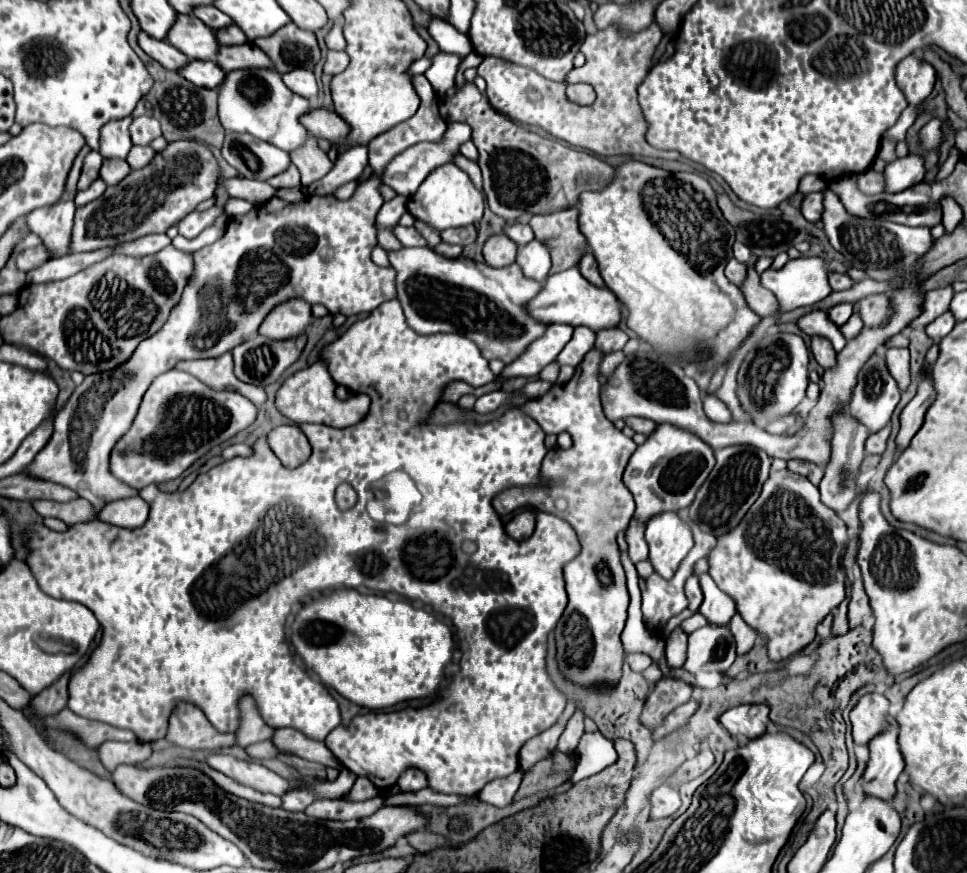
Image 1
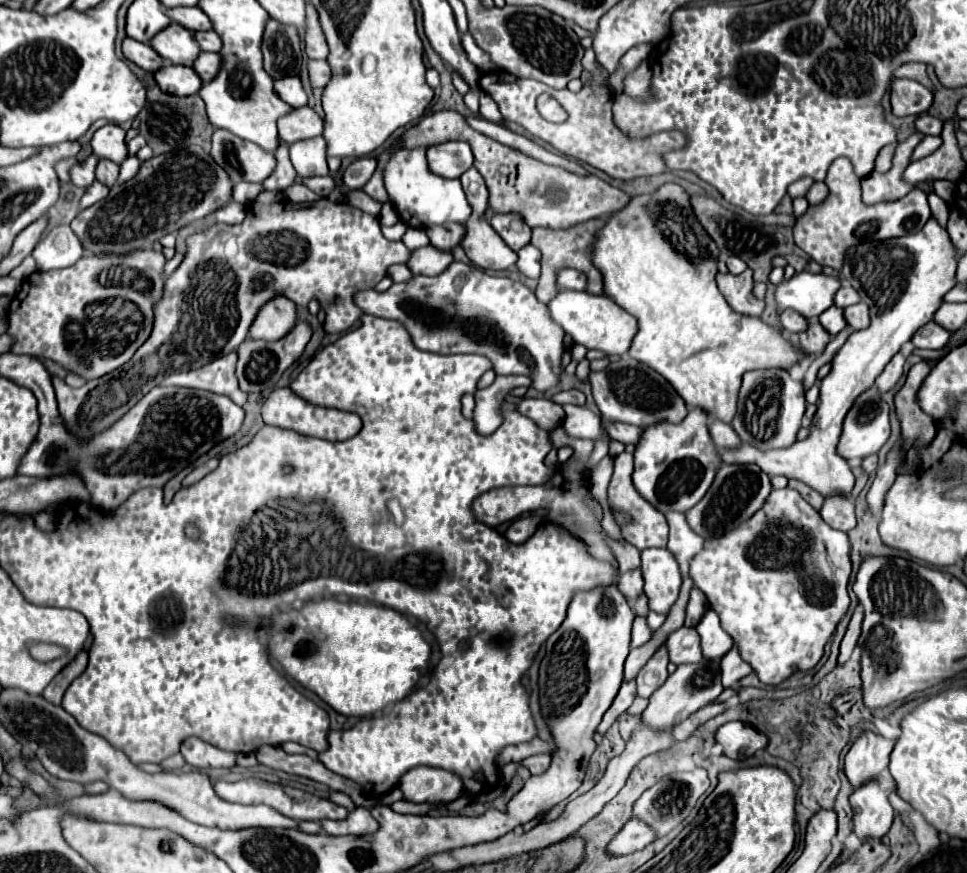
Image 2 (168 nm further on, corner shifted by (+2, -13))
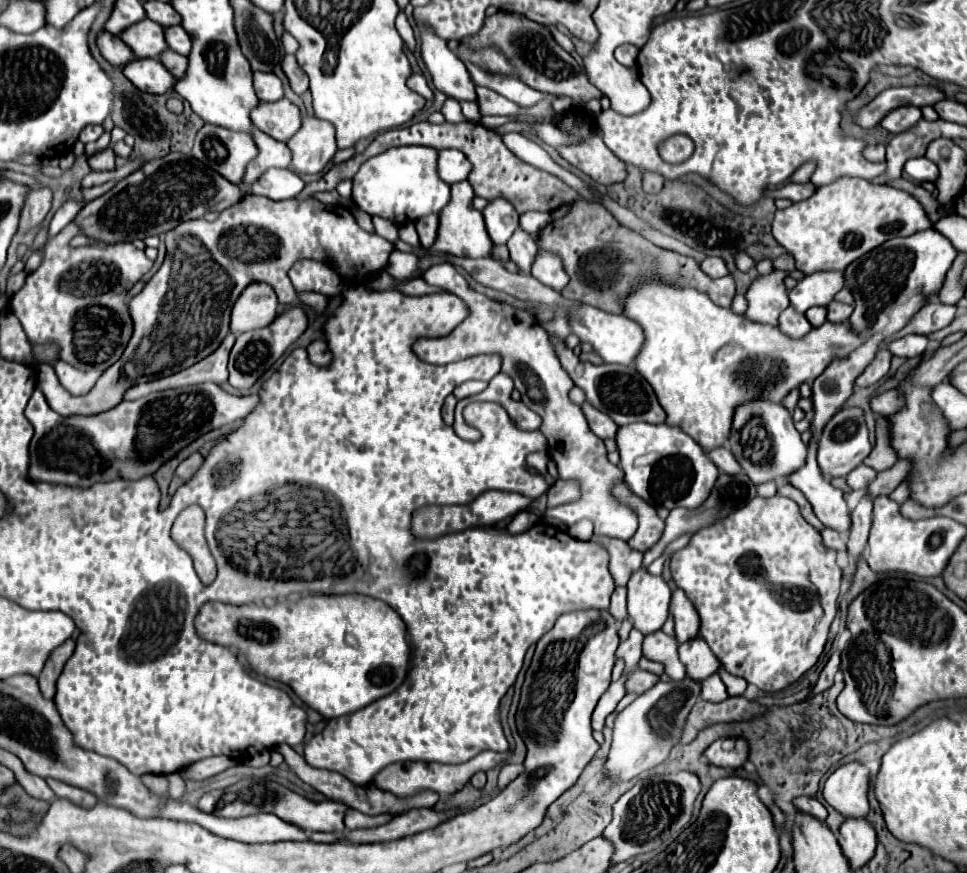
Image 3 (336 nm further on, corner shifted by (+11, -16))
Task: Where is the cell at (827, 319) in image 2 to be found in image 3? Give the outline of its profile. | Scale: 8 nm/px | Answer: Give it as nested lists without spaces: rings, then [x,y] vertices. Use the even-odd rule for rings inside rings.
[[[811,308],[809,312],[805,312],[805,316],[811,322],[811,326],[815,326],[815,328],[819,328],[821,324],[827,322],[827,310],[825,308]]]

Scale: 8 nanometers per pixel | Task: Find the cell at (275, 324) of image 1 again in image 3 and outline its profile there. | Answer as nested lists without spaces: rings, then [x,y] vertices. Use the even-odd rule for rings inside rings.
[[[251,284],[239,296],[237,306],[231,316],[231,332],[235,336],[251,330],[259,330],[269,326],[279,314],[279,302],[269,288],[269,284]]]

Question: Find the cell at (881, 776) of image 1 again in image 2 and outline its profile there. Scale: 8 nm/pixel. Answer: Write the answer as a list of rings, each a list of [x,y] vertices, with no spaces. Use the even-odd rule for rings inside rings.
[[[878,779],[862,785],[860,789],[856,789],[850,795],[850,805],[854,809],[854,817],[852,817],[854,833],[856,833],[856,837],[860,841],[866,841],[866,837],[870,837],[870,839],[882,839],[888,833],[888,829],[892,825],[892,819],[894,819],[894,809],[892,809],[892,805],[888,801],[888,793],[880,789]]]

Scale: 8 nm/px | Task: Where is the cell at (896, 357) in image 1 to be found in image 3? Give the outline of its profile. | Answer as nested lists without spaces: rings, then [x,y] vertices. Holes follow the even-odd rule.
[[[883,348],[883,350],[875,356],[873,364],[869,364],[869,368],[865,368],[865,372],[861,374],[861,378],[857,378],[857,386],[863,386],[863,388],[873,386],[873,384],[877,384],[883,376],[887,376],[889,366],[891,366],[891,356],[893,356],[893,354],[891,354],[887,348]]]

